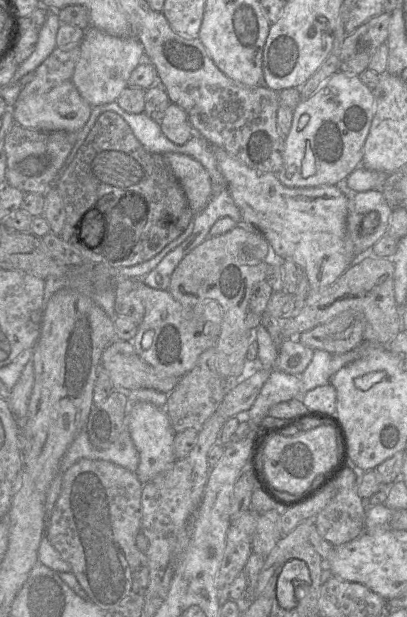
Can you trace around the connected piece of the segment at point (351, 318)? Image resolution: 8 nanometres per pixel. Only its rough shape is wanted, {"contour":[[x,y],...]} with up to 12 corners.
{"contour":[[348,310],[300,334],[300,343],[343,354],[363,342],[366,319]]}

